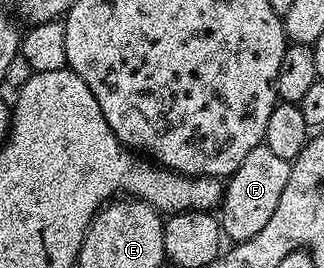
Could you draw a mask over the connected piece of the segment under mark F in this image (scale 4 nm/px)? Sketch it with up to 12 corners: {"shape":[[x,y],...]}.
{"shape":[[263,145],[228,176],[219,204],[226,240],[271,221],[290,160]]}

